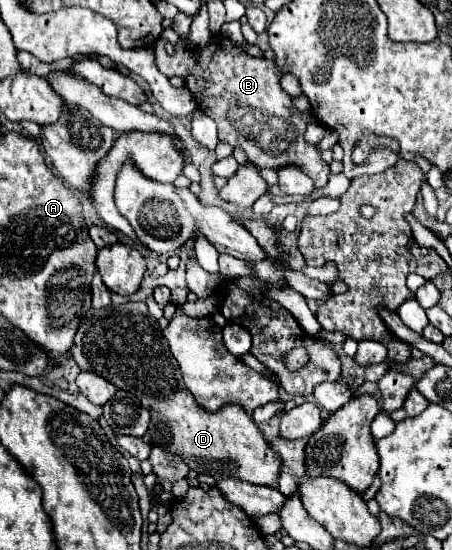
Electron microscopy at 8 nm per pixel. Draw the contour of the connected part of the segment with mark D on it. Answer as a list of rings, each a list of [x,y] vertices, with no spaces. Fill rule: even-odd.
[[[124,302],[120,308],[92,308],[92,318],[82,318],[80,322],[70,356],[76,360],[80,370],[94,372],[130,394],[134,390],[140,404],[150,410],[150,442],[174,456],[180,456],[190,470],[208,474],[216,480],[238,478],[268,486],[278,480],[282,468],[280,458],[272,452],[262,432],[242,406],[228,404],[216,412],[206,412],[188,394],[160,324],[150,316],[144,302]]]

